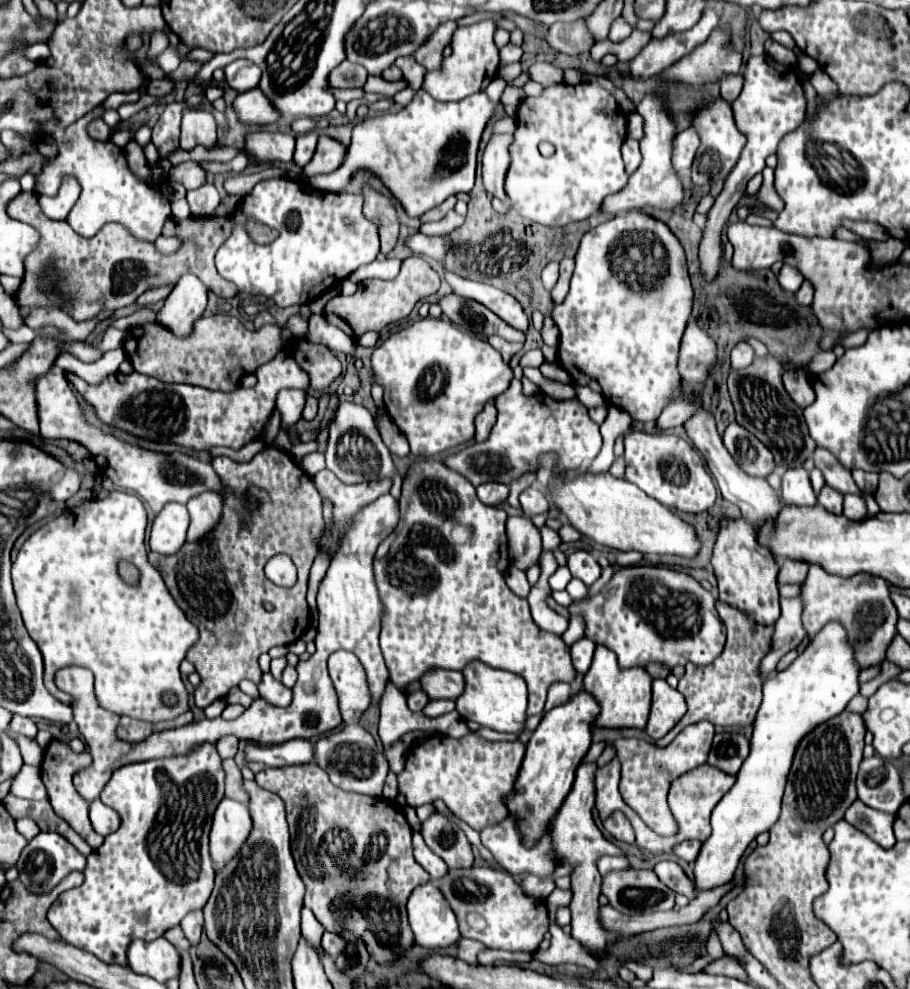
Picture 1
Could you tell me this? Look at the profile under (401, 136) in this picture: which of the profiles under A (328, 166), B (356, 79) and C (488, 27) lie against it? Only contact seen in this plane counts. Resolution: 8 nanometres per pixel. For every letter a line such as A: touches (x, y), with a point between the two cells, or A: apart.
A: touches (329, 173)
B: apart
C: touches (449, 100)

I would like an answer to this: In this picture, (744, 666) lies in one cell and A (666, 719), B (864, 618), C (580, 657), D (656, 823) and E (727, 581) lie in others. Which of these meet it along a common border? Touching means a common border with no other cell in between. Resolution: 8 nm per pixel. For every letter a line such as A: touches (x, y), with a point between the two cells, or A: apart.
A: touches (680, 718)
B: apart
C: apart
D: touches (684, 728)
E: touches (744, 614)

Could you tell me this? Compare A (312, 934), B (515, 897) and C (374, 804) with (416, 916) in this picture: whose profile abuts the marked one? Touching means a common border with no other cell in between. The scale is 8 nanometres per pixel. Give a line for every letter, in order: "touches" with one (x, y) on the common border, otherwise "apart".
A: apart
B: touches (450, 907)
C: touches (406, 909)

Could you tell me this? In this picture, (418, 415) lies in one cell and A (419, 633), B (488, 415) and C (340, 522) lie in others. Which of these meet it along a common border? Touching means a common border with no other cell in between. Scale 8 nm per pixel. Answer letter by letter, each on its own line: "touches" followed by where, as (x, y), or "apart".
A: touches (426, 457)
B: touches (477, 415)
C: apart

